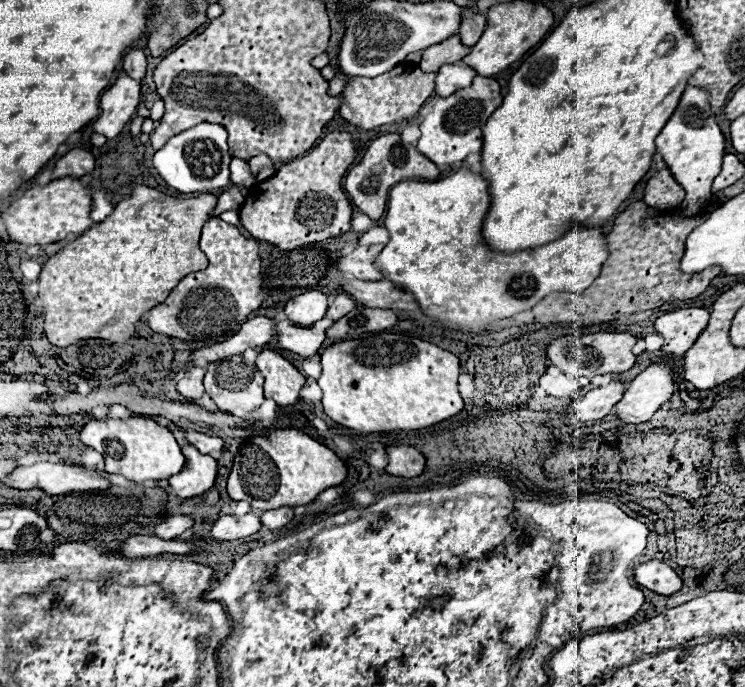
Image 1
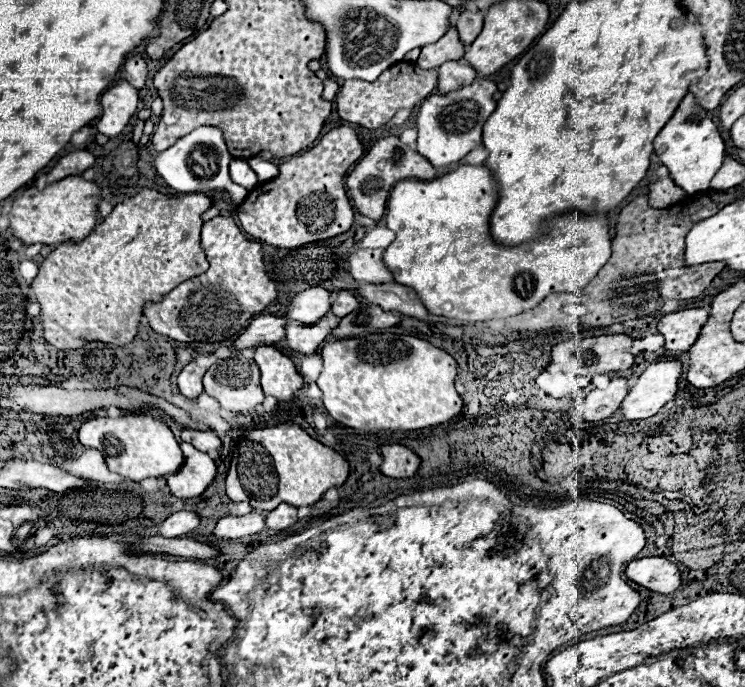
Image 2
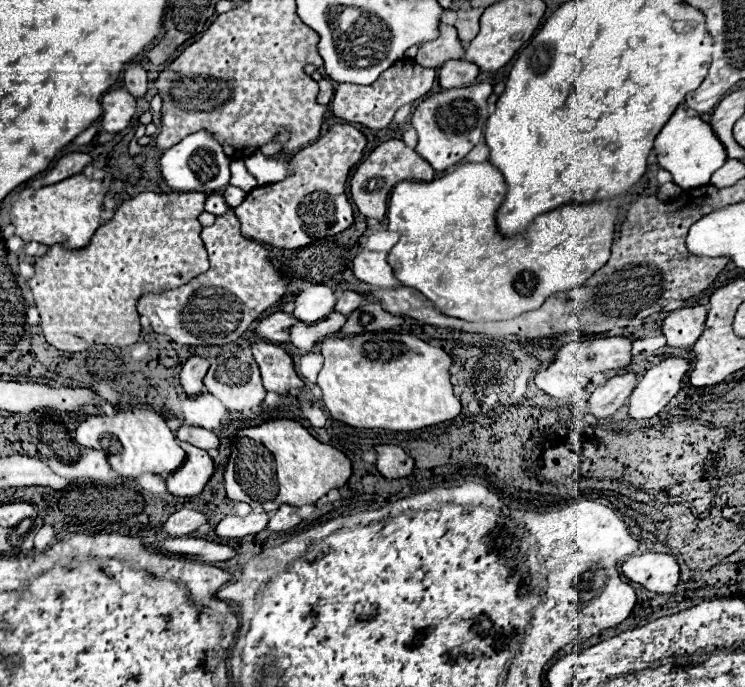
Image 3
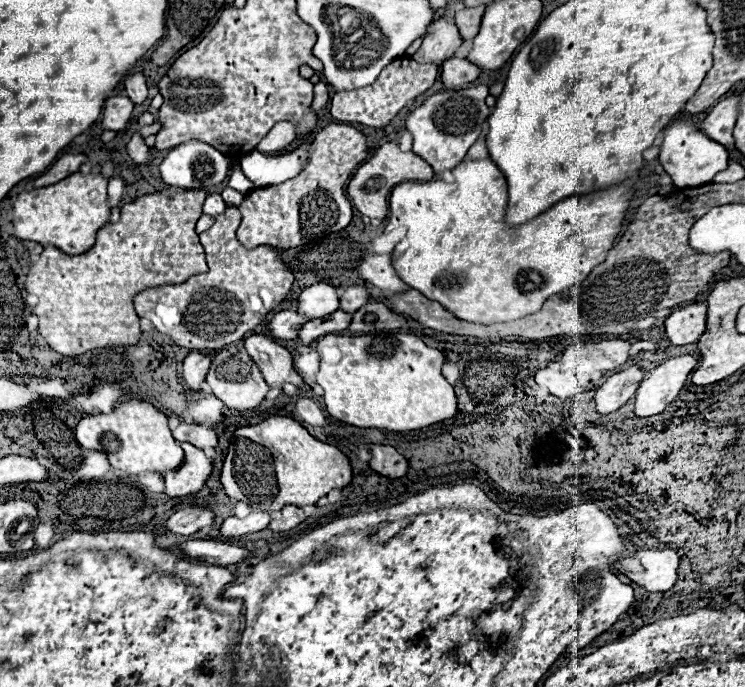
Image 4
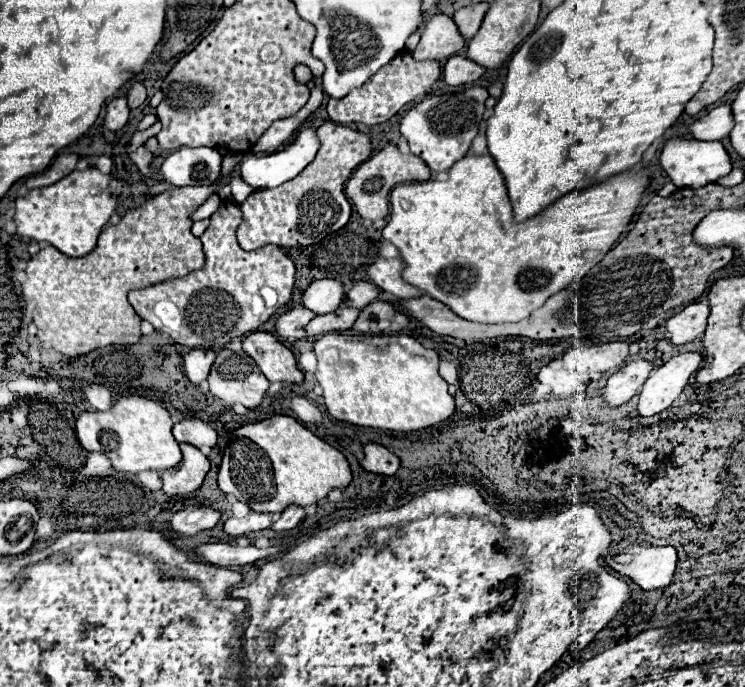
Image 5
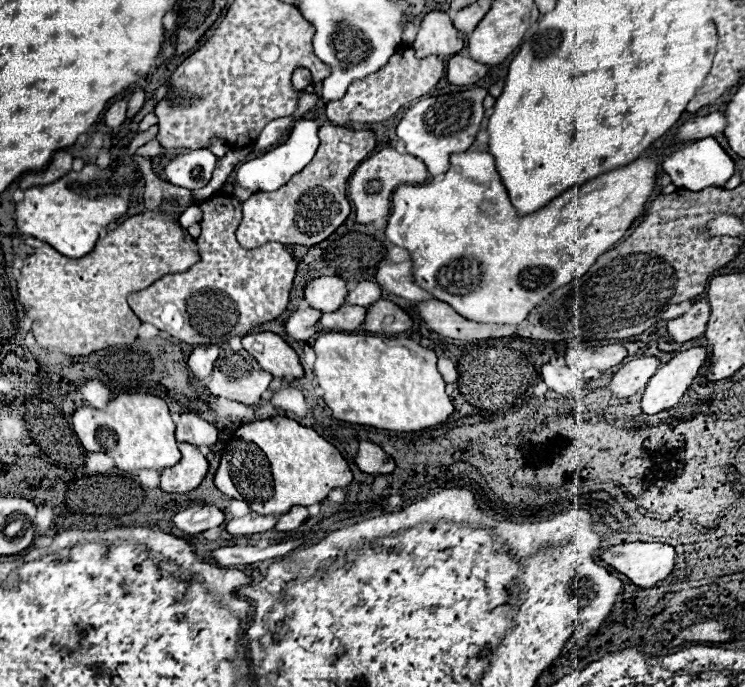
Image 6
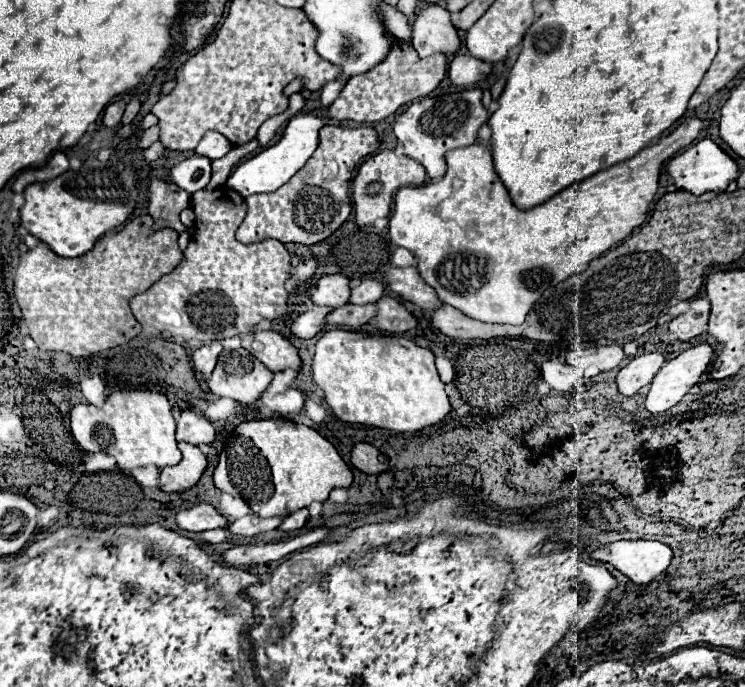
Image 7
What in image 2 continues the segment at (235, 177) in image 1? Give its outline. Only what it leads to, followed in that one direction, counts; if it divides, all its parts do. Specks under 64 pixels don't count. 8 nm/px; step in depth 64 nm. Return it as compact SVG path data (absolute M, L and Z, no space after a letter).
M232 160L230 162L230 178L232 178L234 184L244 186L246 190L250 190L250 188L254 188L258 184L256 172L248 166L246 160Z

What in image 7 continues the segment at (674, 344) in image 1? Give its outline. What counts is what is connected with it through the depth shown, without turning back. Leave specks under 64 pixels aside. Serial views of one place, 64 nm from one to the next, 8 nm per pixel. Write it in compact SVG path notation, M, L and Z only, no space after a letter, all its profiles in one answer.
M704 298L692 300L690 310L670 322L672 338L686 342L694 336L700 336L702 332L706 332L708 314L710 314L710 302L708 300L704 300Z

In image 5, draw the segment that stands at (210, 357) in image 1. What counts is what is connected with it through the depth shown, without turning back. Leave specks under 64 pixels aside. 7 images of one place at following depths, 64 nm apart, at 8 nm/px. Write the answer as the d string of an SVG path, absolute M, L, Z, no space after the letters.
M294 308L294 310L288 310L284 314L280 314L276 318L276 334L280 338L284 338L286 342L296 342L296 340L304 340L306 334L304 334L304 328L306 324L314 318L316 314L312 314L310 310L306 308Z

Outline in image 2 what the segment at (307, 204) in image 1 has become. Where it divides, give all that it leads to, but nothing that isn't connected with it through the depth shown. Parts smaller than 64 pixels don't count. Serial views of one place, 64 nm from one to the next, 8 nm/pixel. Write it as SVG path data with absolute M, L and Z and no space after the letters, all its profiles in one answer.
M348 126L334 128L324 134L314 148L284 162L280 176L254 186L234 214L244 232L278 248L296 248L344 234L352 226L354 212L342 180L360 156L362 144L356 132Z

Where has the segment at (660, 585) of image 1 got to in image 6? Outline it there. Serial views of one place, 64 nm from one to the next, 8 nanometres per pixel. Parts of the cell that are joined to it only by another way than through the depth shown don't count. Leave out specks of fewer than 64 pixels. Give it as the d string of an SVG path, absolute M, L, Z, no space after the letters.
M626 542L610 546L600 558L626 574L640 588L654 588L674 570L674 546L656 542Z

